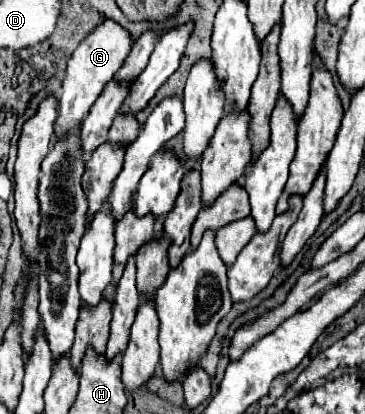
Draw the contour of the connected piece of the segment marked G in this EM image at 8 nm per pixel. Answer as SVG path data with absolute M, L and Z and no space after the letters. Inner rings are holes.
M104 21L102 25L98 25L98 29L94 29L94 33L90 33L78 45L78 49L74 51L74 55L68 61L66 77L62 81L62 91L60 91L60 101L58 101L58 117L54 121L56 139L66 137L68 133L72 133L80 127L82 119L88 115L90 107L100 97L100 93L104 91L110 77L114 77L114 73L122 67L124 59L130 53L130 47L132 47L130 33L114 21Z

